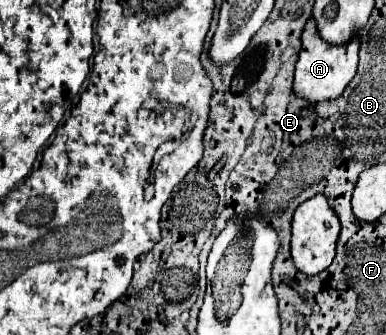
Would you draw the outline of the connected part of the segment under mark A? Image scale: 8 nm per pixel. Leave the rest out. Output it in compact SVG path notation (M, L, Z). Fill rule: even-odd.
M308 19L304 33L302 33L302 51L300 51L300 57L298 57L298 63L296 63L294 93L298 97L314 101L314 103L338 97L356 73L358 49L360 49L360 35L358 33L344 45L330 45L318 35L316 21Z

